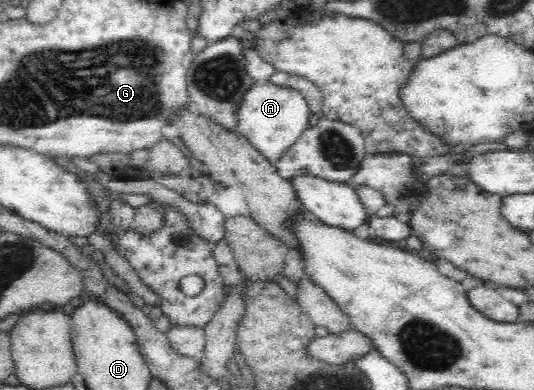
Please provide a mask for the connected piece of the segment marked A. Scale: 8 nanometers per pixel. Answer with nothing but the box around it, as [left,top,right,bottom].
[236,83,310,163]

